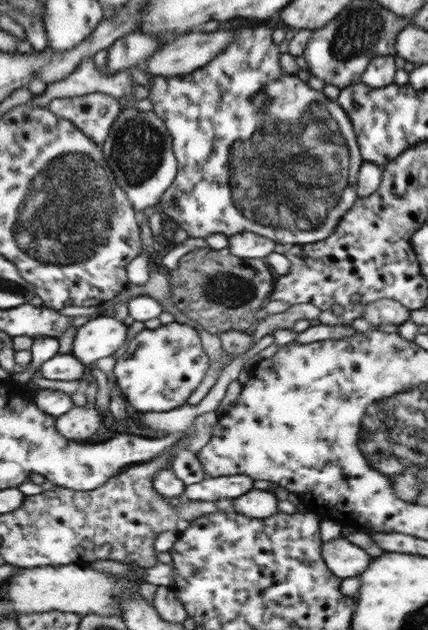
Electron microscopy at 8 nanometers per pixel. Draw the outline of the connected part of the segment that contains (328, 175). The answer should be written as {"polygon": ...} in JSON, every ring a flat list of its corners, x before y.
{"polygon":[[263,26,253,27,253,29,235,30,233,44,221,55,218,55,210,65,194,71,194,73,171,77,149,73,152,88,150,89,148,99,154,105,153,111,166,121,171,133,174,135,174,148,176,149,180,165,178,178,174,185,167,190,161,206,163,211,192,237,206,238,214,233,224,233,225,235,232,236,252,231,270,237,281,244,306,246,309,243,322,242,324,239,331,237,331,234,334,234,337,227,339,227,344,213,352,209,355,200,358,198,356,187,363,159,361,156,361,145,356,140,351,120,347,117,338,101,328,98,324,90,313,89,309,82,305,82,297,75,286,71,282,64,283,53,280,45,277,45,275,39,273,39,273,31,271,27]]}

